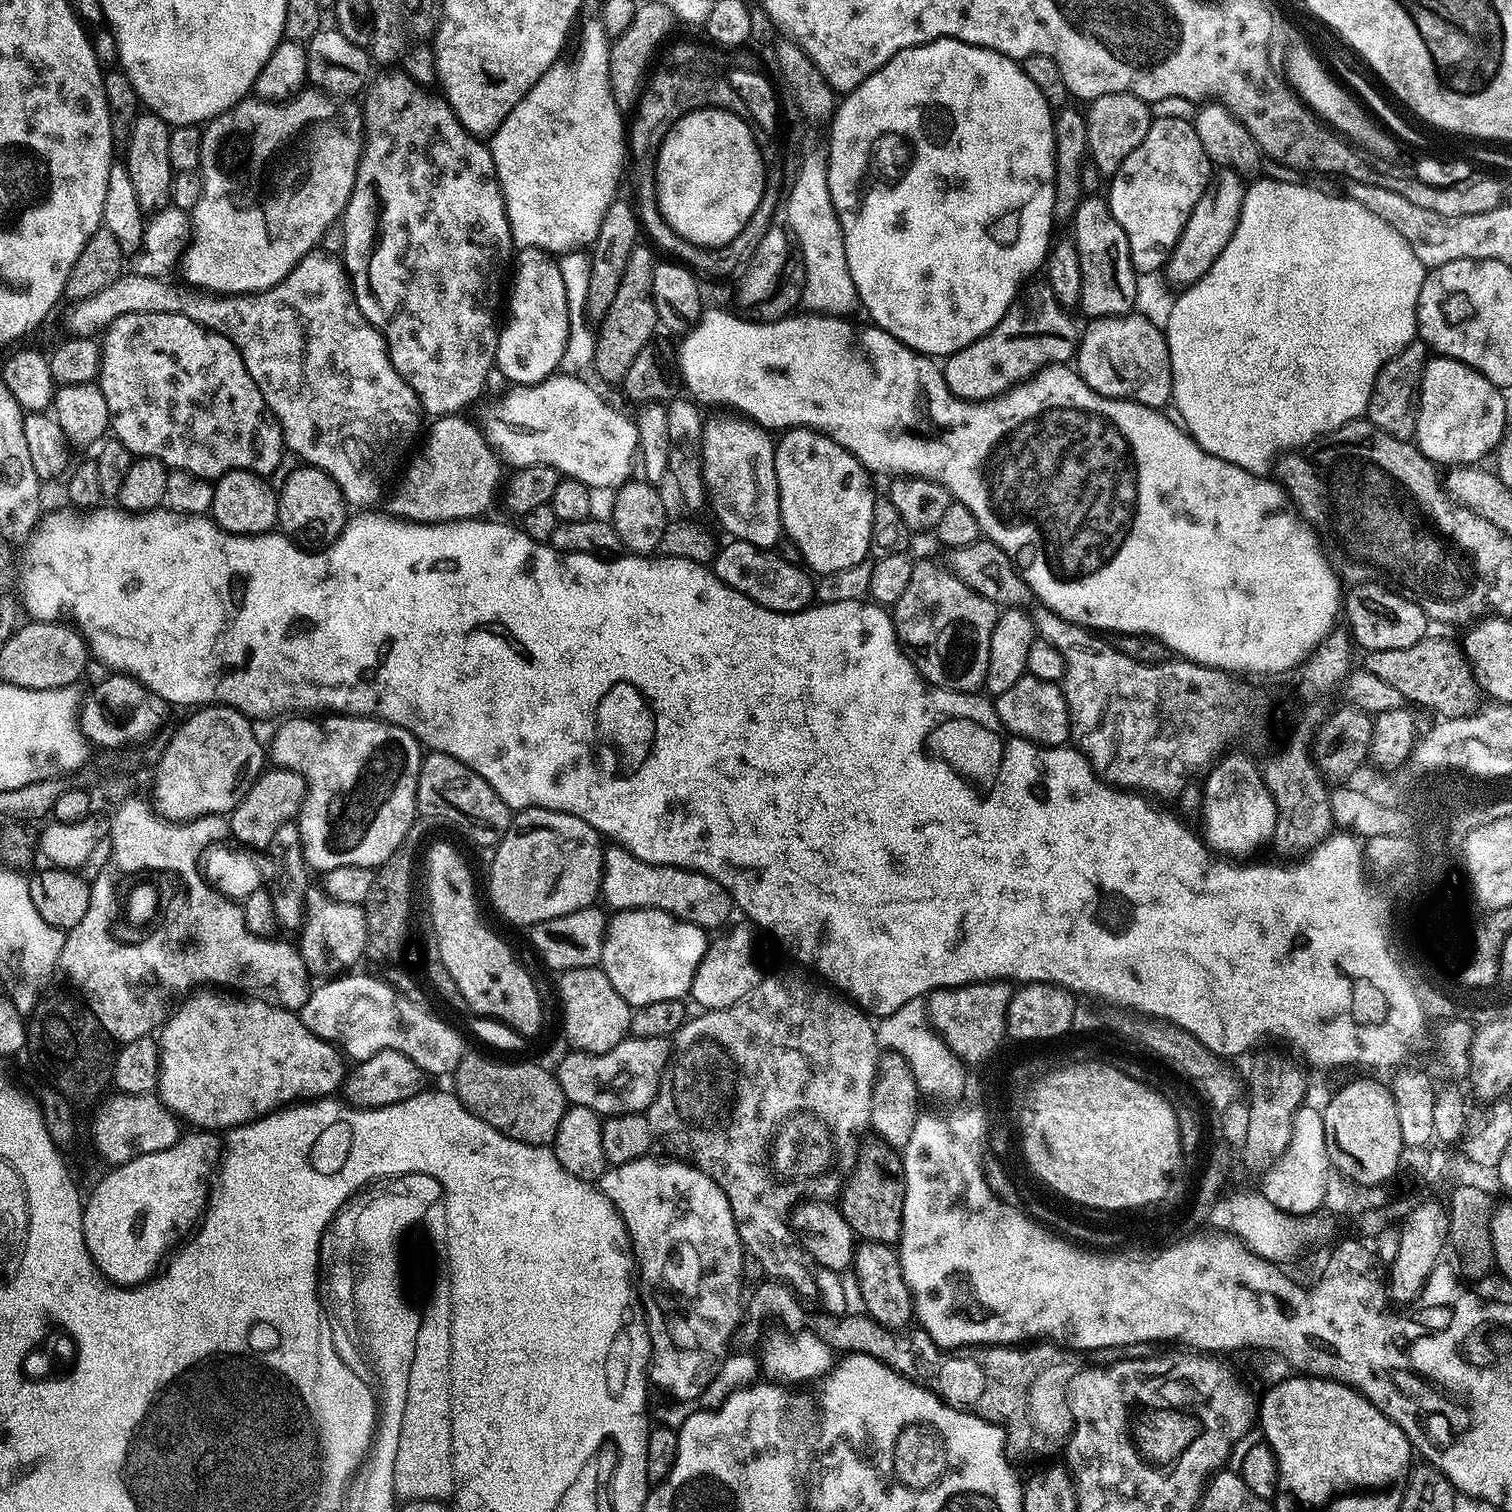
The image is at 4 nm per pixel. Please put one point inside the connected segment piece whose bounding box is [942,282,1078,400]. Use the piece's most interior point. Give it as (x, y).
(1035, 332)

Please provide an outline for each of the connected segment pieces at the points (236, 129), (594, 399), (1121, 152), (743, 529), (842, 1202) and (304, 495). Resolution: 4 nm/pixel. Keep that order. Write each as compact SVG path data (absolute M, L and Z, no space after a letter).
M305 90L299 96L283 102L269 102L259 98L245 98L226 110L221 116L215 116L207 121L203 129L202 158L200 159L199 175L202 177L200 201L191 209L190 251L192 250L192 280L197 289L207 290L213 294L251 294L264 292L274 287L290 272L328 232L332 223L339 221L344 214L344 207L352 193L356 181L356 171L360 165L360 150L362 147L362 120L359 115L347 116L344 112L336 112L337 101L325 96L323 92Z
M547 376L537 384L517 384L509 387L505 396L492 400L484 408L478 419L492 451L505 465L512 464L513 469L529 468L539 464L549 464L561 477L582 482L593 490L599 488L615 489L625 484L633 475L632 459L638 456L638 430L631 415L623 416L616 408L611 408L590 385L576 376Z
M1129 92L1102 94L1087 105L1084 121L1088 139L1087 155L1090 164L1097 168L1101 177L1110 178L1130 158L1137 146L1142 146L1146 130L1150 130L1154 117L1149 101L1138 98Z
M739 415L716 416L704 421L704 441L700 457L704 459L704 486L707 495L712 500L712 508L720 519L720 524L729 533L729 537L745 540L759 548L769 550L777 547L776 543L782 540L780 526L780 495L778 494L778 478L774 470L776 445L773 437L759 424Z
M880 1138L873 1139L865 1139L859 1145L856 1162L838 1193L838 1207L861 1241L872 1240L892 1246L899 1241L904 1217L902 1160L897 1149Z
M295 468L279 488L276 501L276 519L283 535L291 538L297 545L307 546L312 550L333 544L340 537L340 531L350 516L342 490L334 482L334 478L330 478L330 474L326 474L321 468Z

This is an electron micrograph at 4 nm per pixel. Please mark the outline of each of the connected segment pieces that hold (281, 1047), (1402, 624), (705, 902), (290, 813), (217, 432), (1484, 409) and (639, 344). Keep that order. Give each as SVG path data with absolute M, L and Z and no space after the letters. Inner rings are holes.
M196 990L187 997L188 1000L180 1009L173 1011L165 1019L158 1032L158 1043L160 1045L160 1079L158 1081L158 1095L165 1108L173 1116L181 1121L189 1120L192 1126L200 1130L231 1130L240 1127L241 1124L250 1124L262 1116L268 1116L282 1108L295 1105L297 1102L311 1102L331 1097L332 1092L341 1087L346 1075L344 1068L345 1057L338 1051L335 1043L329 1042L323 1036L315 1036L310 1029L301 1022L299 1015L288 1011L287 1008L279 1008L277 1004L270 1004L267 1000L259 998L244 998L239 1000L236 996L223 996L220 990Z
M1356 584L1349 592L1347 589L1342 600L1342 616L1343 619L1348 619L1351 639L1355 643L1357 640L1364 647L1365 653L1402 650L1425 639L1430 621L1419 604L1407 600L1391 587L1380 584Z
M619 846L604 849L604 877L600 890L602 900L612 910L657 908L705 930L723 929L729 923L728 915L734 912L732 897L721 884L714 882L714 878L685 868L647 864Z
M272 766L261 772L260 777L250 786L246 798L242 798L242 802L238 802L230 814L231 839L236 839L237 845L248 850L271 849L274 834L278 834L278 826L289 823L304 805L304 790L304 781L286 768Z
M145 312L142 314L126 314L119 316L114 323L109 324L103 333L100 344L98 383L106 398L111 435L120 440L122 446L126 446L126 450L132 452L133 457L158 458L169 470L173 468L186 470L195 476L201 476L204 480L215 482L221 476L225 476L234 470L256 472L260 476L268 478L286 451L284 435L279 422L276 421L276 415L270 410L270 406L266 406L266 398L262 398L262 390L258 390L258 386L254 386L254 378L250 378L250 374L246 370L246 362L242 362L242 354L234 346L234 342L230 342L230 338L226 338L222 334L211 332L208 328L202 327L198 322L194 322L182 314L146 314Z
M1437 355L1424 365L1414 443L1437 466L1472 466L1503 440L1508 424L1504 392L1460 360Z
M638 246L630 254L630 258L626 262L626 274L622 274L622 286L618 286L618 294L614 294L614 302L610 305L610 310L606 312L603 320L599 321L598 328L600 330L598 329L595 333L596 353L592 359L592 364L594 369L596 368L597 374L608 384L623 385L626 370L630 370L630 362L634 362L634 358L638 358L638 350L642 350L647 344L653 343L655 336L652 335L655 334L656 328L658 329L656 307L652 301L652 265L654 257L652 257L653 249L648 248Z

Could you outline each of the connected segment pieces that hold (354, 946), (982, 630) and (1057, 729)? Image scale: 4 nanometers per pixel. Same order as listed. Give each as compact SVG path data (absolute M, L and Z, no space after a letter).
M318 886L309 887L304 895L304 923L298 929L300 957L309 977L336 978L347 973L361 959L365 959L367 946L366 914L358 904L334 902Z
M917 563L912 570L912 581L906 586L906 594L891 605L892 625L896 627L896 638L902 651L914 662L921 676L937 688L948 688L951 692L975 693L986 678L986 666L990 662L990 634L996 625L997 605L967 588L953 573L934 564Z
M1024 675L1006 690L1006 694L995 697L996 717L1004 723L1005 729L1013 736L1021 736L1032 744L1046 748L1059 748L1070 740L1068 707L1063 687L1055 680L1043 680Z

